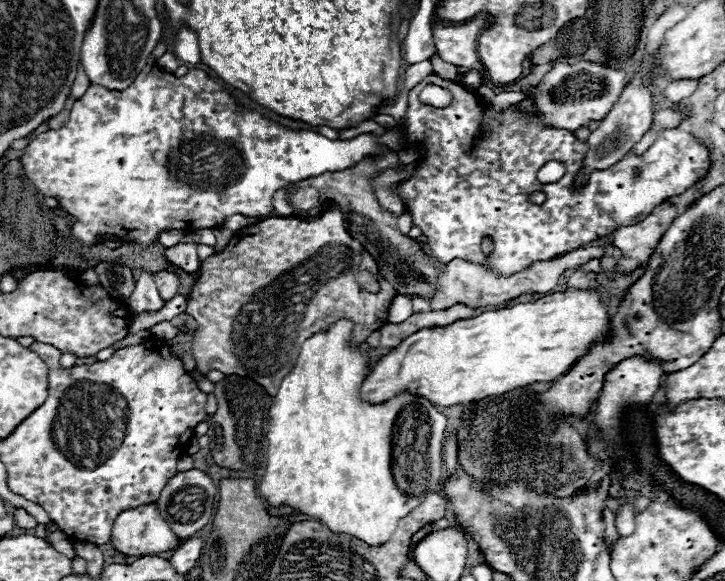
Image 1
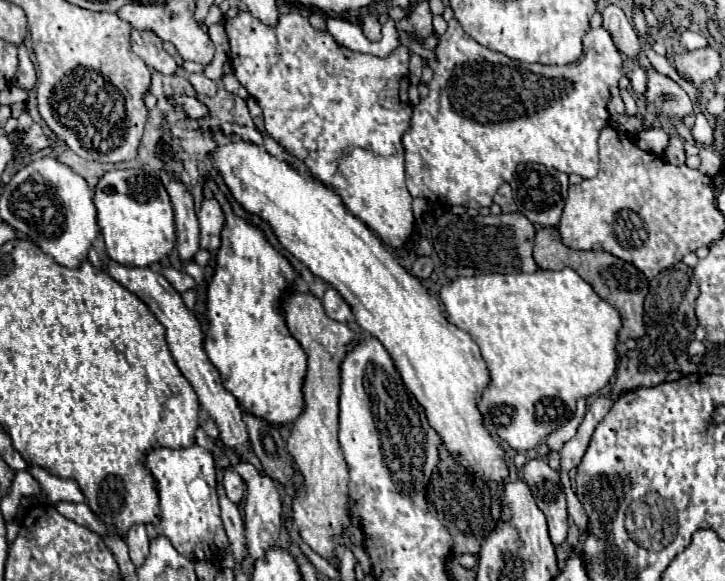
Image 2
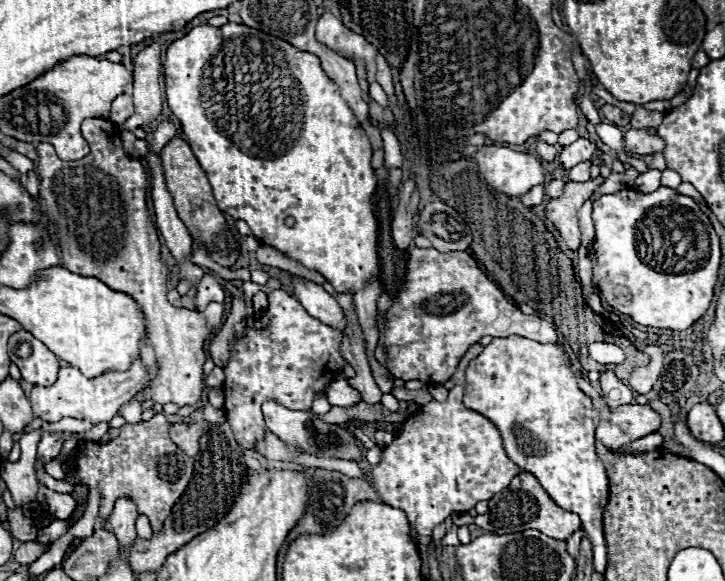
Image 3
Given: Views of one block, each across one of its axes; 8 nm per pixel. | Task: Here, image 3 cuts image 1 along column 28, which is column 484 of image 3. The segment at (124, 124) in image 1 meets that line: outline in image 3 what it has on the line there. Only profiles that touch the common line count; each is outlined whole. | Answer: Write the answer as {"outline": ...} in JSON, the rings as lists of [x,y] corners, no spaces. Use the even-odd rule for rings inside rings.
{"outline":[[[480,146],[478,152],[472,156],[472,160],[476,160],[484,180],[492,188],[496,188],[496,192],[504,192],[508,196],[522,196],[532,186],[544,182],[544,168],[534,156],[522,154],[522,152],[514,152],[514,150],[504,148],[504,146]]]}

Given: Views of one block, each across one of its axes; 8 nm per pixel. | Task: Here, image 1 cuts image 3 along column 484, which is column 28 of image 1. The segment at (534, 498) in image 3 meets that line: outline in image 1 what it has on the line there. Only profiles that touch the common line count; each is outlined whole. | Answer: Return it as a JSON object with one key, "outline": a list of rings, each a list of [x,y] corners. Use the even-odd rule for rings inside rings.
{"outline":[[[14,508],[12,510],[12,516],[14,516],[14,522],[18,528],[36,528],[38,522],[34,516],[30,516],[24,508]]]}

